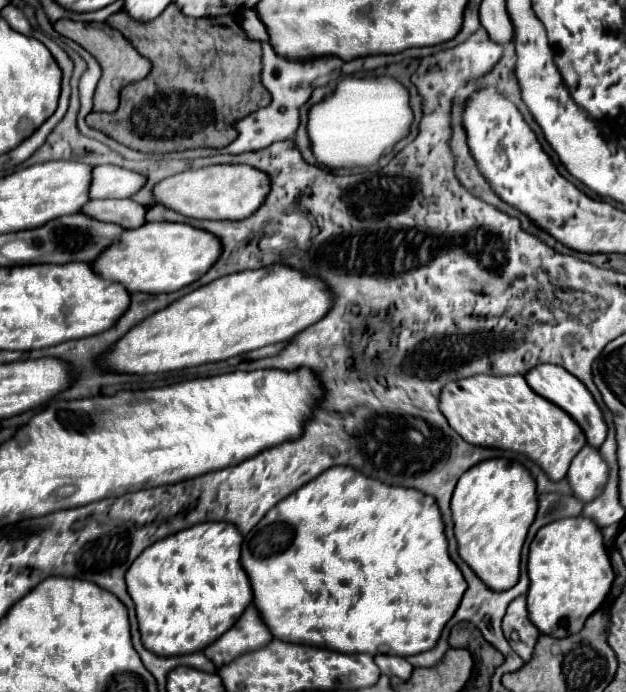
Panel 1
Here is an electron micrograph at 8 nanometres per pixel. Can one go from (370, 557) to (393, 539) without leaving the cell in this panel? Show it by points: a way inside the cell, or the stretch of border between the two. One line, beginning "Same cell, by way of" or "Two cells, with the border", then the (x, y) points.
Same cell, by way of (379, 544)

